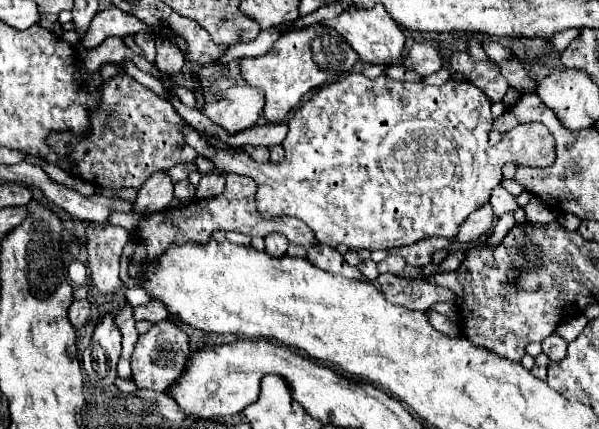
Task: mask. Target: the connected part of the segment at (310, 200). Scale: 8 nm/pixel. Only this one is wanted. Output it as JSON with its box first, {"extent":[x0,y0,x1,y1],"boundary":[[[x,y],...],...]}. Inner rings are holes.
{"extent":[185,72,555,250],"boundary":[[[353,72],[347,78],[321,86],[315,96],[311,100],[307,100],[305,104],[301,104],[295,114],[291,116],[291,120],[287,122],[289,126],[289,134],[283,140],[283,148],[285,148],[285,156],[281,162],[265,162],[265,164],[257,164],[253,162],[245,152],[223,152],[223,150],[213,150],[211,144],[207,140],[203,140],[199,136],[197,130],[187,128],[185,130],[185,140],[201,154],[207,156],[209,160],[213,160],[213,164],[217,166],[217,170],[223,172],[235,172],[241,176],[251,176],[257,186],[257,212],[265,218],[277,218],[277,216],[295,216],[299,220],[303,220],[317,236],[317,240],[325,246],[337,248],[339,244],[345,244],[347,248],[367,248],[367,250],[391,250],[391,248],[399,248],[399,246],[409,246],[413,242],[419,242],[427,236],[443,236],[443,238],[455,238],[459,232],[459,226],[463,224],[463,220],[475,212],[477,208],[481,208],[483,204],[489,202],[489,196],[493,192],[495,186],[501,184],[501,168],[509,162],[517,164],[517,166],[533,166],[533,168],[545,168],[551,166],[555,162],[555,140],[549,134],[549,130],[537,122],[531,124],[520,124],[508,132],[503,133],[503,138],[499,144],[491,146],[489,144],[489,132],[493,130],[493,118],[491,118],[491,102],[489,98],[485,98],[485,94],[481,90],[477,90],[475,84],[471,84],[469,80],[447,80],[441,86],[429,86],[429,84],[415,84],[415,82],[401,82],[401,80],[393,80],[387,78],[385,74],[377,76],[375,80],[365,78],[361,72]]]}

